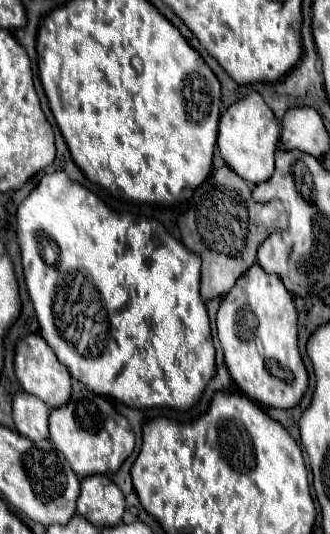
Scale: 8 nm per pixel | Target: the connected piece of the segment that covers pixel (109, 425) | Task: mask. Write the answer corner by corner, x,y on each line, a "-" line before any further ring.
81,384
73,390
69,404
51,410
49,434
55,448
63,452
79,478
117,472
135,448
135,434
127,418
117,414
103,396
85,390

